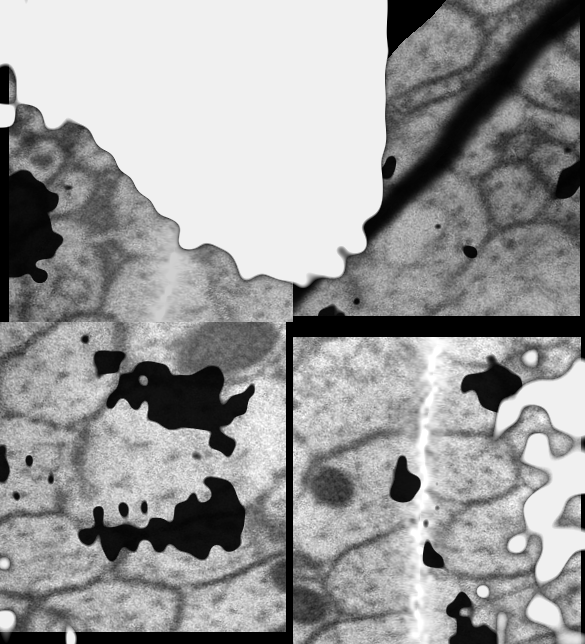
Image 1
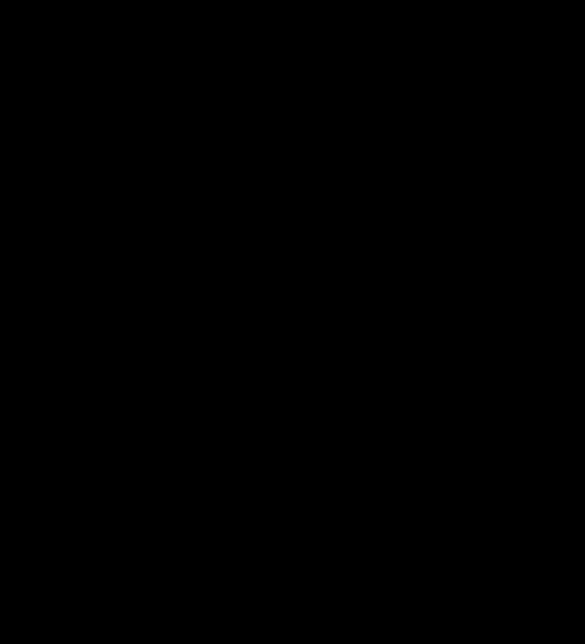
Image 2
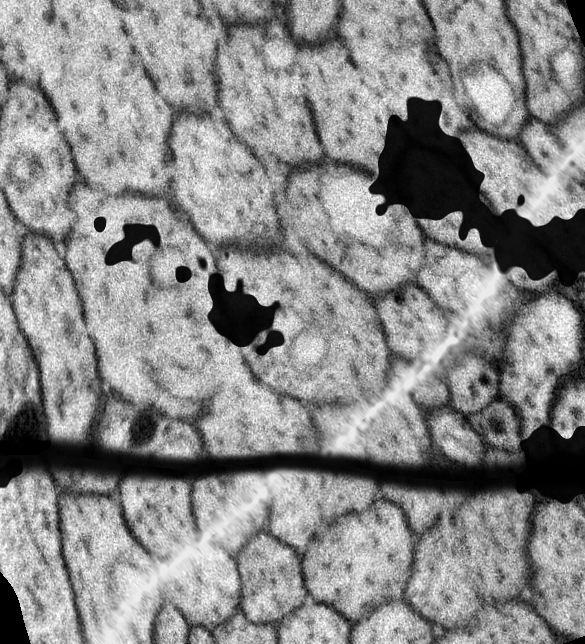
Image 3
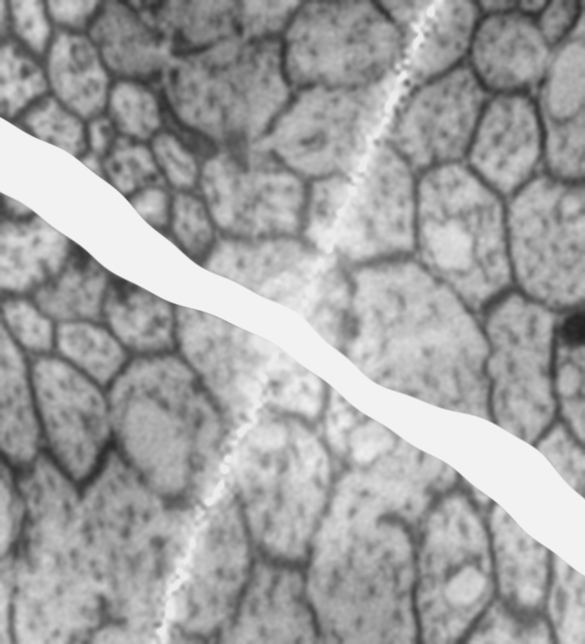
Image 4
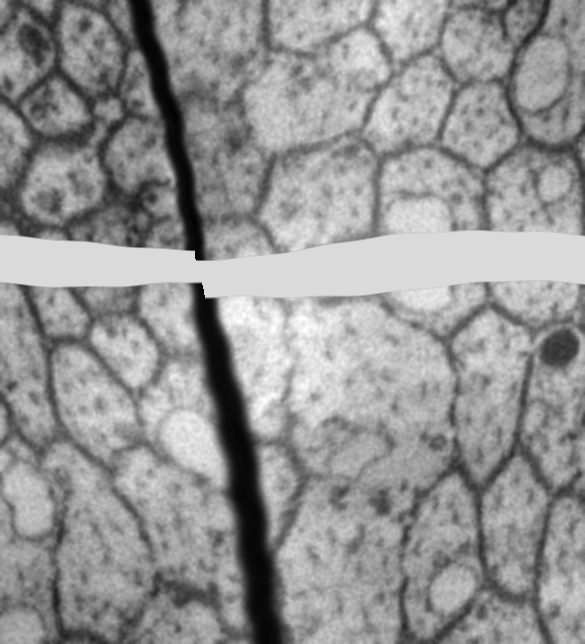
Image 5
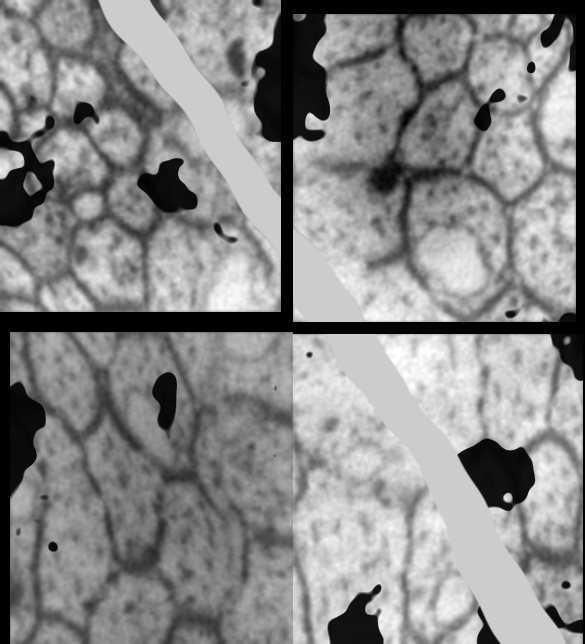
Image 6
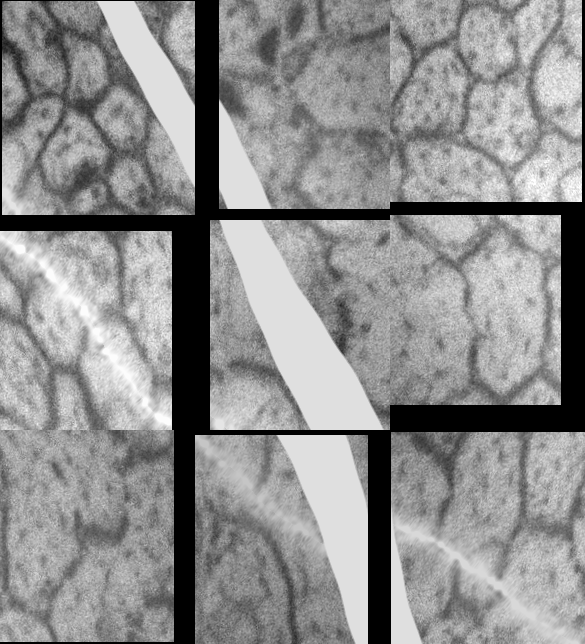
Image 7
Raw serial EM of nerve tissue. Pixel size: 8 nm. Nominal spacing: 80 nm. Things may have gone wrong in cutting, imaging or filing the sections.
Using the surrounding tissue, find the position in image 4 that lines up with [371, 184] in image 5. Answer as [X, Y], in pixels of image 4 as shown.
[408, 189]

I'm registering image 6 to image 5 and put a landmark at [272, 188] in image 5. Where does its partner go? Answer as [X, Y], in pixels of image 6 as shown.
[303, 212]

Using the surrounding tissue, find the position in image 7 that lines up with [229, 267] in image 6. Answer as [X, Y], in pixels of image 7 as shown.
[289, 254]

